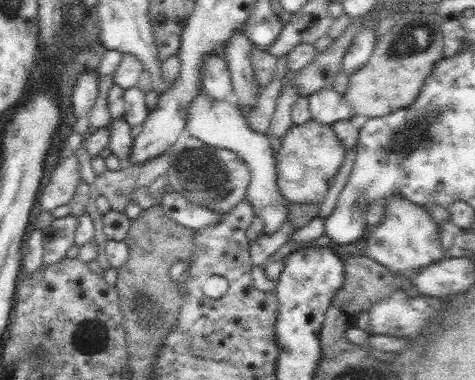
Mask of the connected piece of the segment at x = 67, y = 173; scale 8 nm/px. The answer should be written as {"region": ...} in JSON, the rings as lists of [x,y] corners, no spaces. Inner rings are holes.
{"region":[[[76,155],[62,158],[50,175],[50,181],[39,194],[41,211],[66,205],[74,197],[80,177],[80,161]]]}

